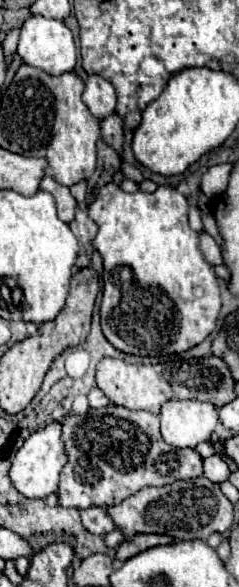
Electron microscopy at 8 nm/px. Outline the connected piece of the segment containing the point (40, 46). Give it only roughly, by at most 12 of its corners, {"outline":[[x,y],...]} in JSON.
{"outline":[[29,16],[17,54],[53,76],[75,68],[77,50],[61,20]]}

